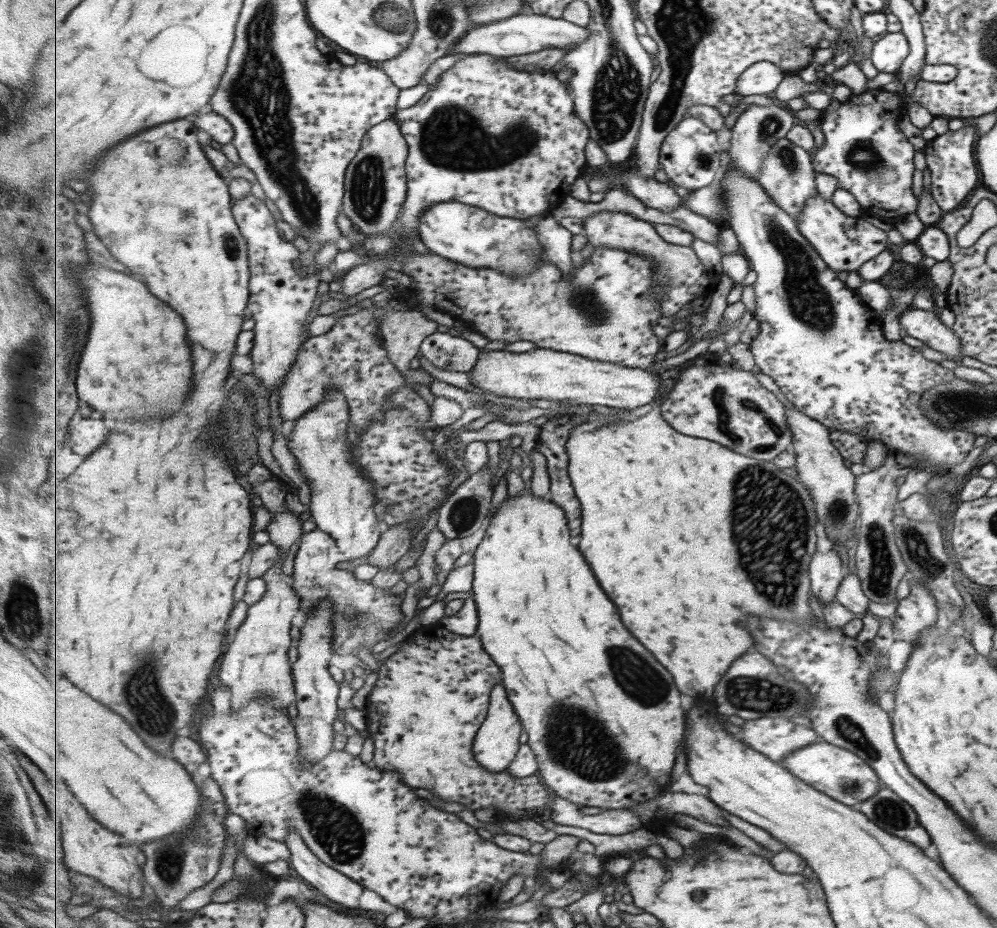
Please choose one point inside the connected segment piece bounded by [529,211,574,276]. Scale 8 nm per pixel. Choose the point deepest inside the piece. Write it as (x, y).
(557, 240)

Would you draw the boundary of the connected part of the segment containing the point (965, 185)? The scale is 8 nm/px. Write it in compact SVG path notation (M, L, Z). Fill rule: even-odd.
M967 119L965 125L957 131L949 131L936 135L922 149L926 168L930 174L930 195L943 213L948 213L961 206L979 186L979 174L974 159L974 144L976 126L972 119Z

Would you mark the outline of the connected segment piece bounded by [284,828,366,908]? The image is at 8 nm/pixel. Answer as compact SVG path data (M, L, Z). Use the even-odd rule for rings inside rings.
M291 828L284 842L291 849L291 867L314 888L319 888L327 898L346 908L359 908L359 898L365 892L361 884L345 874L327 866L310 848L299 832Z

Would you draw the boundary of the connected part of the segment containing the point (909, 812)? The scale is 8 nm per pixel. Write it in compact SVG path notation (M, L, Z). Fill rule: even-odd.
M885 785L871 798L851 808L865 816L869 814L869 818L873 818L872 822L877 822L877 826L887 834L905 838L919 848L929 846L929 838L921 825L917 824L917 816L912 807L901 801L901 798Z

